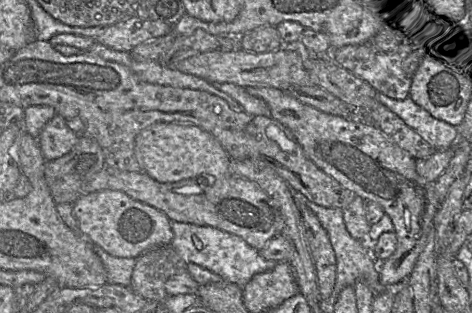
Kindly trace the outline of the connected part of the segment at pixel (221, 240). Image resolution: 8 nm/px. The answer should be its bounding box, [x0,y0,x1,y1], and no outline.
[170,221,277,287]

